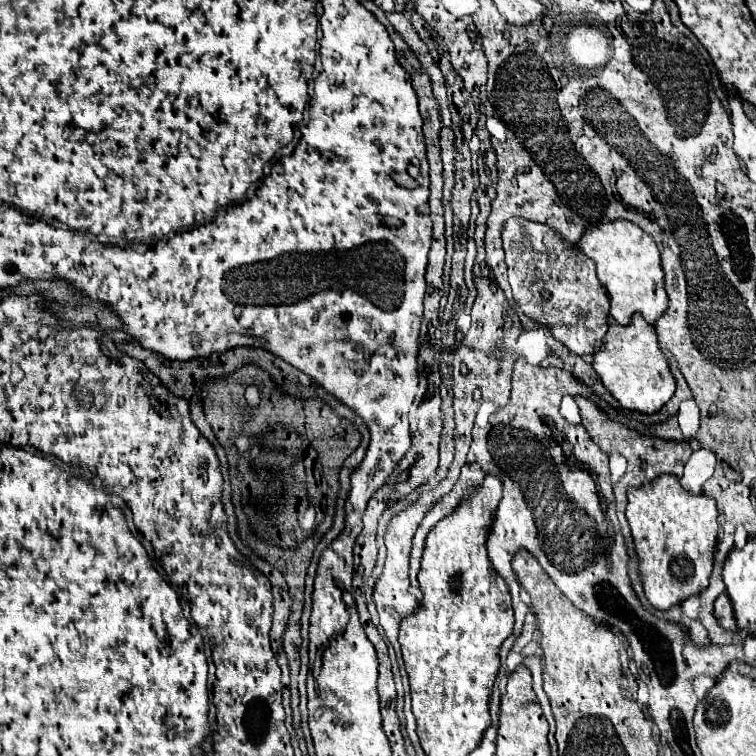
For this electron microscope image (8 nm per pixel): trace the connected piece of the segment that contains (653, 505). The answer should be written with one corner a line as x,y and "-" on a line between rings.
661,474
649,486
627,492
627,520
641,560
641,576
647,600
657,610
669,610
709,586
713,554
719,532
717,502
705,494
693,496
679,486
673,474

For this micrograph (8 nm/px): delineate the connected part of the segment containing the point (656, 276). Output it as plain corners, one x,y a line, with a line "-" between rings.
629,220
605,222
587,228
577,244
597,266
597,276
611,298
611,316
627,326
635,312
639,312
649,324
655,324
669,308
665,292
665,272
661,268
661,256
655,240

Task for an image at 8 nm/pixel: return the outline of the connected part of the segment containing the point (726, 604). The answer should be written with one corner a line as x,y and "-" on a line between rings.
721,594
717,600
715,600
715,616
719,620
719,624
725,628
725,630
731,630
735,632
737,630
737,624
733,620
733,606
731,606
731,600
727,594

